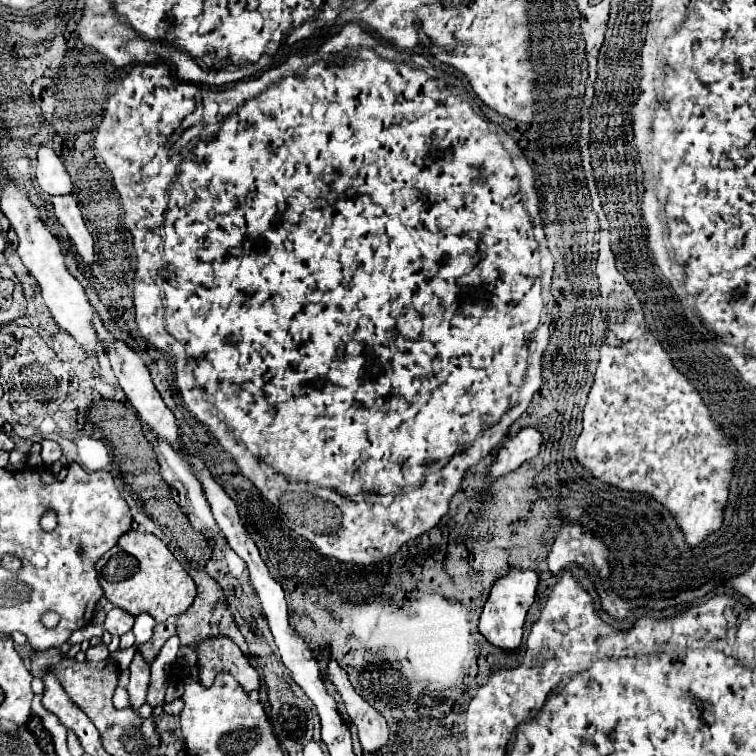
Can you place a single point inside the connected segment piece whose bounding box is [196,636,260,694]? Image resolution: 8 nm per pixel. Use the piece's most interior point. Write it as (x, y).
(217, 655)

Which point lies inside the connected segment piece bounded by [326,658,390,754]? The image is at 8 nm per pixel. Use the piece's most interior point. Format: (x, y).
(372, 728)

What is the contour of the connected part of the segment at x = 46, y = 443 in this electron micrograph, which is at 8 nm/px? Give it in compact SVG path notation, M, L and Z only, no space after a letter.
M42 440L42 460L48 472L52 472L52 464L58 462L60 456L62 456L62 450L54 440Z

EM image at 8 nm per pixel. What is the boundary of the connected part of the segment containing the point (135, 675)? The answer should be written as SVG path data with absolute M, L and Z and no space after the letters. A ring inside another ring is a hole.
M136 652L130 664L130 684L126 688L130 692L130 702L134 710L138 710L144 704L148 684L150 684L150 664L144 660L140 652Z

